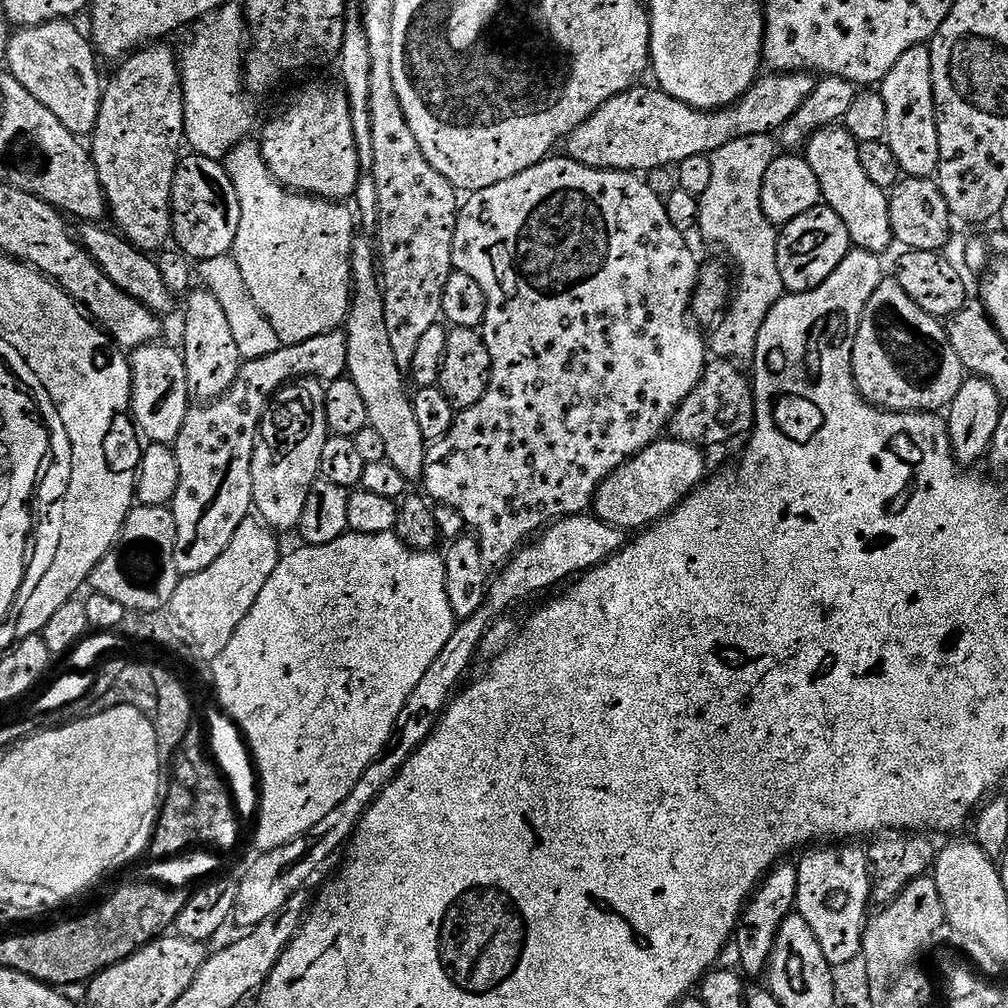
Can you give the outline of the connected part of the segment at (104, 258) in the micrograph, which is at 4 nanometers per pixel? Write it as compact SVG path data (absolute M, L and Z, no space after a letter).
M88 222L81 227L84 229L78 232L78 239L85 250L94 258L94 262L98 262L98 266L102 266L106 278L110 278L110 282L114 282L114 286L126 290L126 294L130 294L130 298L142 302L157 316L167 318L172 312L174 293L170 290L170 286L166 286L159 263L149 253L135 248L129 240L125 240L120 235L119 231L107 232L106 229L100 227L104 226L96 222Z

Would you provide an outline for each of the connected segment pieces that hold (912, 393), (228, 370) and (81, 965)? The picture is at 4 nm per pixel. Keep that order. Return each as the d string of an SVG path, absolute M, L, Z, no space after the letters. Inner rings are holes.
M895 278L881 280L870 302L866 302L850 359L860 393L869 404L886 412L939 413L954 402L966 379L962 362L958 354L954 354L954 346L950 346L947 327L937 317L926 314Z
M192 290L187 293L188 305L184 308L184 348L182 355L186 366L186 382L189 397L200 402L211 402L226 394L238 378L242 359L234 342L229 319L221 303L207 290Z
M141 883L118 889L101 908L77 920L68 920L53 928L25 931L23 935L28 940L28 948L36 948L36 952L28 952L32 960L24 960L24 964L10 964L8 968L49 986L83 985L97 972L121 964L140 948L159 940L175 925L176 919L188 905L189 893L183 887ZM32 940L36 940L36 944L32 944Z

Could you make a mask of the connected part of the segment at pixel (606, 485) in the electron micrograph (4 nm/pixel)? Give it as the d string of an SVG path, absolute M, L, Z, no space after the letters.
M661 438L628 460L599 485L593 500L593 511L597 519L614 528L630 532L630 529L642 530L663 519L684 500L689 493L696 491L705 481L706 460L697 445L683 443L675 438Z

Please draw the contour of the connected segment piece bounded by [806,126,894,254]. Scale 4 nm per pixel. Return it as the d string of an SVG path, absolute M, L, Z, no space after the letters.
M843 126L823 128L815 132L806 145L806 159L818 186L823 203L846 222L853 245L861 253L883 254L894 244L890 222L889 193L870 182L866 170L862 170L862 161L858 159L859 143L848 129Z

